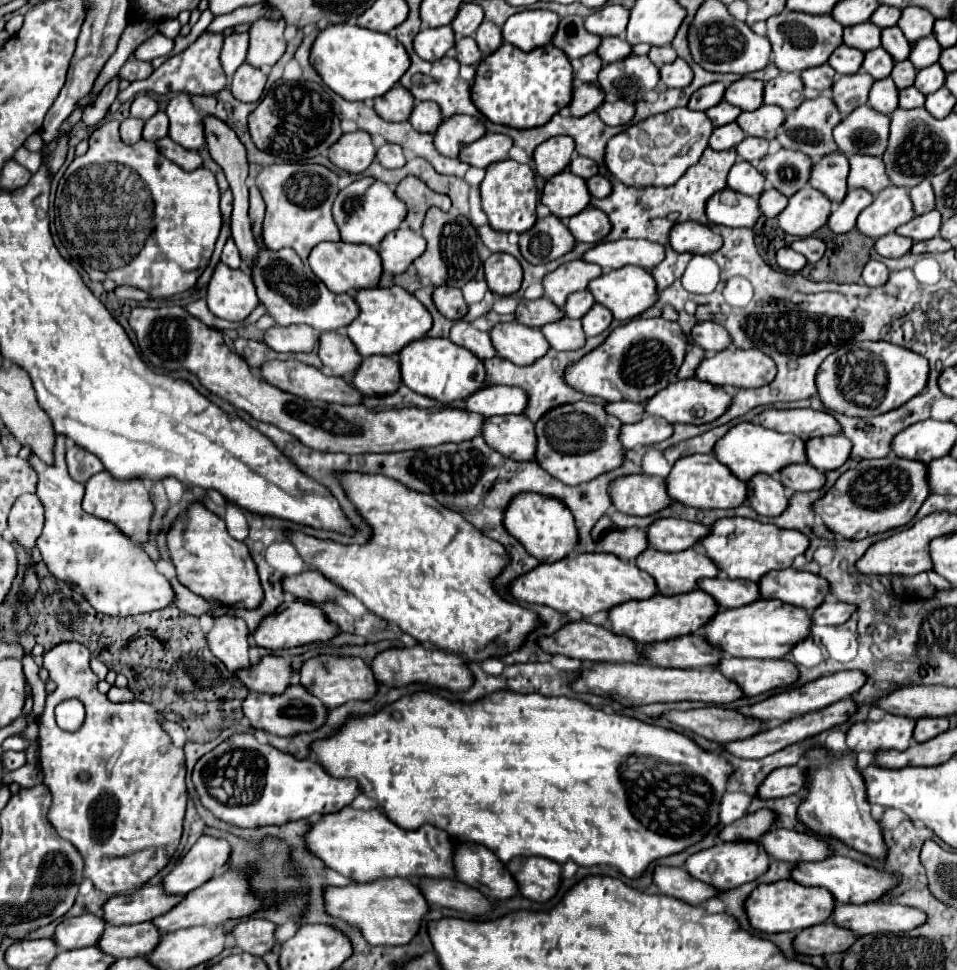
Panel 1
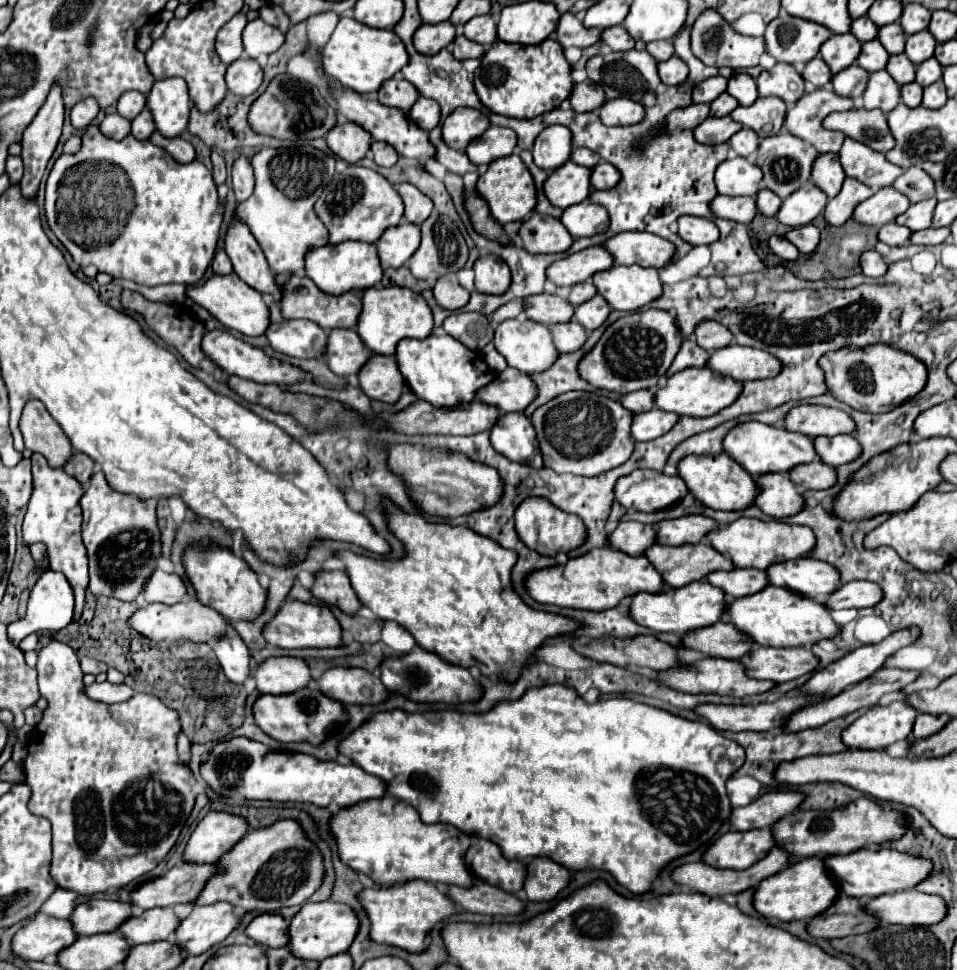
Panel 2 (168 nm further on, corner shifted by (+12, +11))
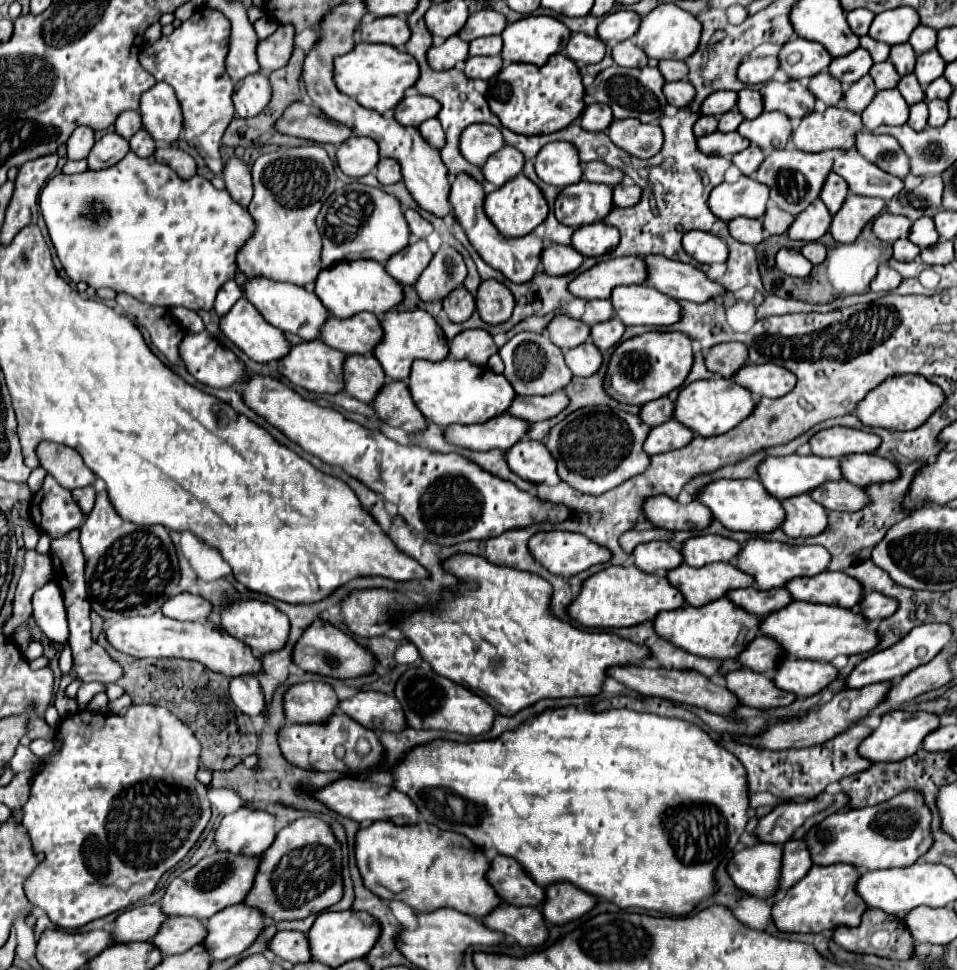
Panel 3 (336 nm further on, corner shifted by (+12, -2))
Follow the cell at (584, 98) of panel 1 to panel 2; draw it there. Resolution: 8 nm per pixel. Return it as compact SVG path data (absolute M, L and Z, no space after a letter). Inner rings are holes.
M587 79L583 83L575 83L575 87L569 95L569 103L577 113L597 109L599 105L603 105L603 99L605 99L603 89L599 89L599 85L595 85L591 79Z

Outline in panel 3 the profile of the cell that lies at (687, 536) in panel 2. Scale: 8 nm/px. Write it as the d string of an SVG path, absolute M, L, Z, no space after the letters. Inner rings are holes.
M697 536L691 538L683 544L681 548L685 564L693 566L693 568L701 568L705 564L711 562L731 562L735 560L741 552L741 546L731 540L731 538L723 538L723 536Z

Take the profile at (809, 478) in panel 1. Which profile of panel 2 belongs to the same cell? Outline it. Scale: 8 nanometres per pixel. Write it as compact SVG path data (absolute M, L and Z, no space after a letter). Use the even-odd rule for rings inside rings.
M811 461L809 465L799 465L789 469L789 479L799 487L799 491L807 489L829 489L835 485L835 467L825 465L823 461Z

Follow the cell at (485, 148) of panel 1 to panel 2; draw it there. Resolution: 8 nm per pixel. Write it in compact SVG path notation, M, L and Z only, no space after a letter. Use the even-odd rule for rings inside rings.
M489 127L481 137L475 137L465 153L475 165L489 165L493 159L511 155L517 145L515 131L507 127Z

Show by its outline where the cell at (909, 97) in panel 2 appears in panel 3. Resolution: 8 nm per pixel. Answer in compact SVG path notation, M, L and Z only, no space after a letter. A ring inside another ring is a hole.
M921 102L921 104L917 104L917 106L911 106L911 114L909 114L909 122L907 122L907 124L909 124L913 130L921 132L921 130L927 126L927 118L929 118L929 114L927 114L927 104Z

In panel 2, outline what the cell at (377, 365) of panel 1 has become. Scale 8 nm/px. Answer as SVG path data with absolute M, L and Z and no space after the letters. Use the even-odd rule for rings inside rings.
M371 355L369 361L359 371L361 391L371 399L381 399L395 403L401 397L403 377L397 369L395 357L389 355Z

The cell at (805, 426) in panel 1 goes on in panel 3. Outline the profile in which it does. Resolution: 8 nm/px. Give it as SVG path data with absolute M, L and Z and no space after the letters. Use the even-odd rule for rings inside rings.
M843 426L821 430L811 438L813 454L823 458L843 458L849 454L875 454L879 446L881 438L877 434Z

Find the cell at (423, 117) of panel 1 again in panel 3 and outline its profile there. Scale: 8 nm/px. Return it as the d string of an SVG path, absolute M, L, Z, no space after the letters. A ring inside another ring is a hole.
M431 118L431 120L423 122L423 124L419 126L419 132L423 134L423 138L425 138L433 148L441 150L441 148L445 146L445 134L443 134L443 128L441 128L441 124L439 124L437 118Z

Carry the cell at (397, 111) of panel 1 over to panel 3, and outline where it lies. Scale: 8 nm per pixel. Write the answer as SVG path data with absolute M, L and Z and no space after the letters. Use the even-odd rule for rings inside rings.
M413 94L413 96L405 96L405 100L395 108L395 120L401 126L419 128L421 122L435 118L439 110L441 110L441 104L435 98Z

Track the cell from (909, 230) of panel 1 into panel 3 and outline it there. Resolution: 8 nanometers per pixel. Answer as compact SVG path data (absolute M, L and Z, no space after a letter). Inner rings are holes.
M919 218L919 222L915 222L915 224L911 226L909 240L911 240L913 244L917 244L919 248L929 248L929 246L937 244L939 234L937 234L937 230L935 230L933 218Z

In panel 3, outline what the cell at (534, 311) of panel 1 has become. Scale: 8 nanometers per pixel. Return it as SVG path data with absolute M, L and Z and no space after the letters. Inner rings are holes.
M559 314L547 326L545 334L551 338L553 344L557 344L563 350L569 350L569 348L585 344L587 338L589 338L589 334L591 334L591 328L587 324L583 324L581 320L573 320L569 316L561 316Z

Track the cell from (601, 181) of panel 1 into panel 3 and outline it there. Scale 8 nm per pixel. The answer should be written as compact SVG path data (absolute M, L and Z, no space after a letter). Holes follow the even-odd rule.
M619 184L613 188L613 198L615 198L615 206L619 208L629 208L635 206L641 200L641 188L637 184Z

